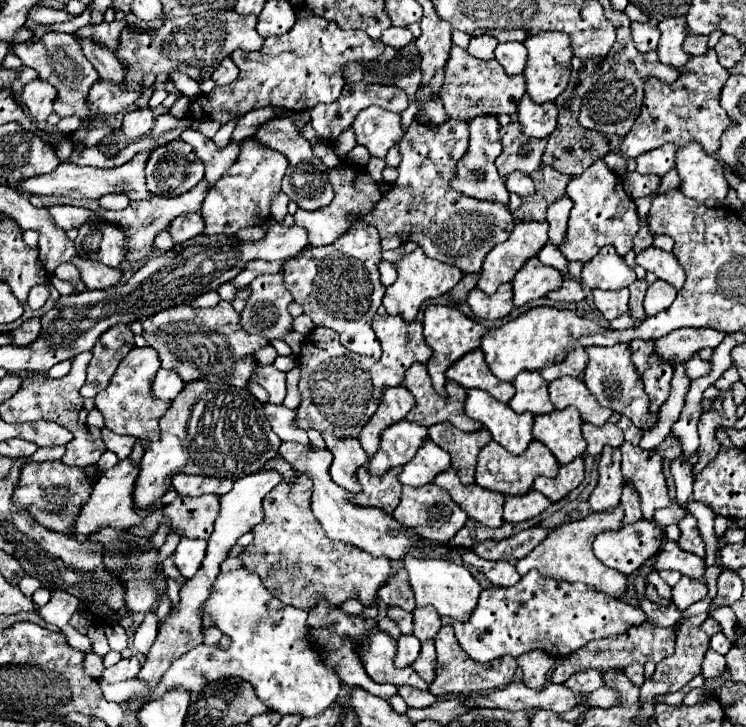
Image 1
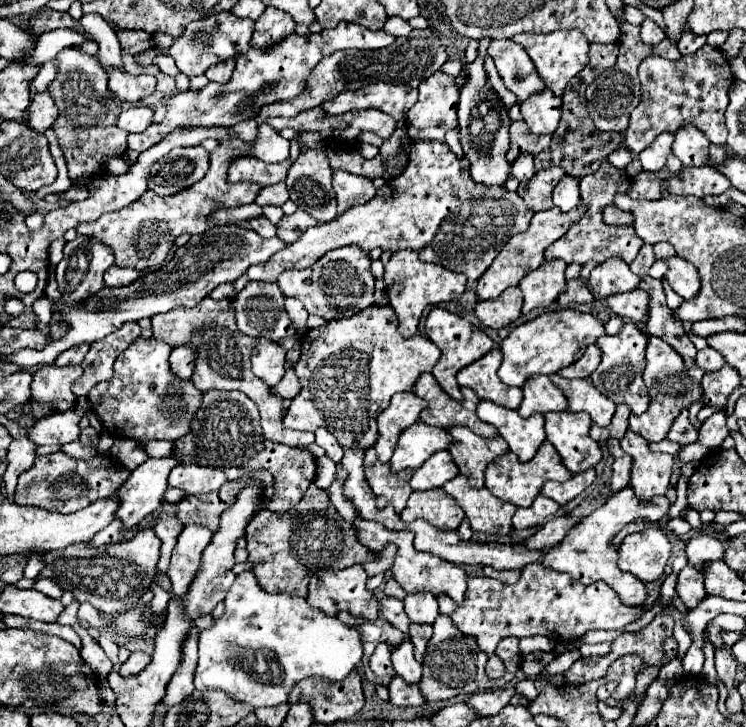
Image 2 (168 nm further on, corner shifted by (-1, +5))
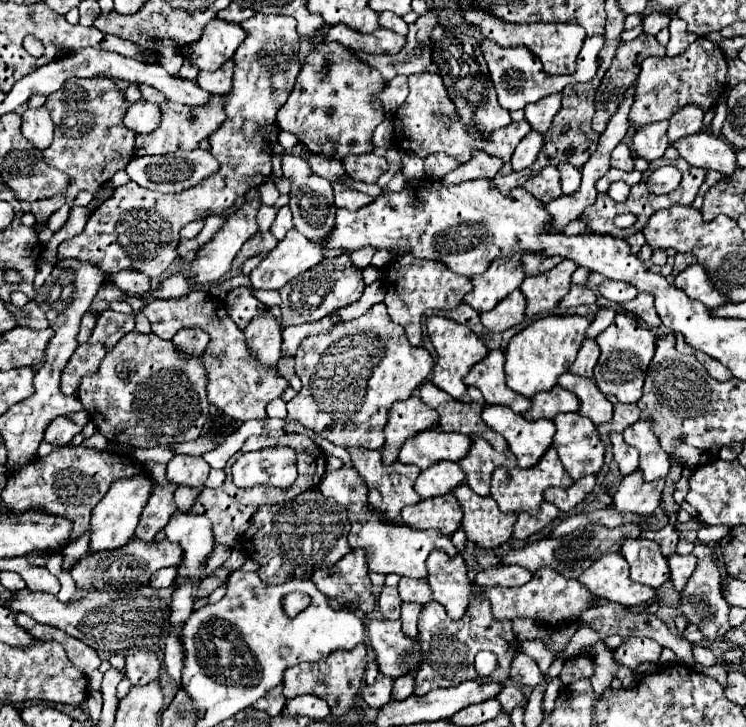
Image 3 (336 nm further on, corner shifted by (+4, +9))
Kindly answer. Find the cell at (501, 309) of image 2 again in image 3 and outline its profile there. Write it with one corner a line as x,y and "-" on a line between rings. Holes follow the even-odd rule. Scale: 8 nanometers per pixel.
512,291
494,311
486,311
486,315
480,315
482,325
492,333
502,333
514,325
518,325
524,319
526,299
520,291

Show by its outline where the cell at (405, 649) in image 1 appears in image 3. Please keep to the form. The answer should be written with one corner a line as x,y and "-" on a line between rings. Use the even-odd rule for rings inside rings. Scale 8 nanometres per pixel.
404,675
404,677
398,677
394,679
394,699
406,699
408,695
412,695
412,689
414,689
414,677
412,675

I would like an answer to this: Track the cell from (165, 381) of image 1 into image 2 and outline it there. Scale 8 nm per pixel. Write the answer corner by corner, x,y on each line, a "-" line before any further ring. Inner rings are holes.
191,343
173,349
169,361
175,375
179,375
181,379
191,379
193,369
195,369
195,353
197,353
197,347

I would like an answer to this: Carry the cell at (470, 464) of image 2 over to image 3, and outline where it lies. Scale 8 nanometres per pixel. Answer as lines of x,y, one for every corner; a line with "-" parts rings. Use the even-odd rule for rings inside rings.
474,435
470,439
472,439
472,447
470,447
466,459
460,459
458,465
464,469
466,483
474,489
474,493
488,495
492,471
500,465
514,467
516,459
510,449
500,453
494,447
490,447
490,443
486,443
484,439
474,439

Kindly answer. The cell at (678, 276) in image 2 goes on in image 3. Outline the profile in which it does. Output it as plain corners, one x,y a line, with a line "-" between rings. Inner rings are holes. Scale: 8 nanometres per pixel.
698,263
688,265
684,271
680,271
676,275
674,285
678,289
682,289
690,299
704,303
706,307
718,307
718,305
728,303
726,299
722,299
722,295
718,295
718,291
712,287
704,267

